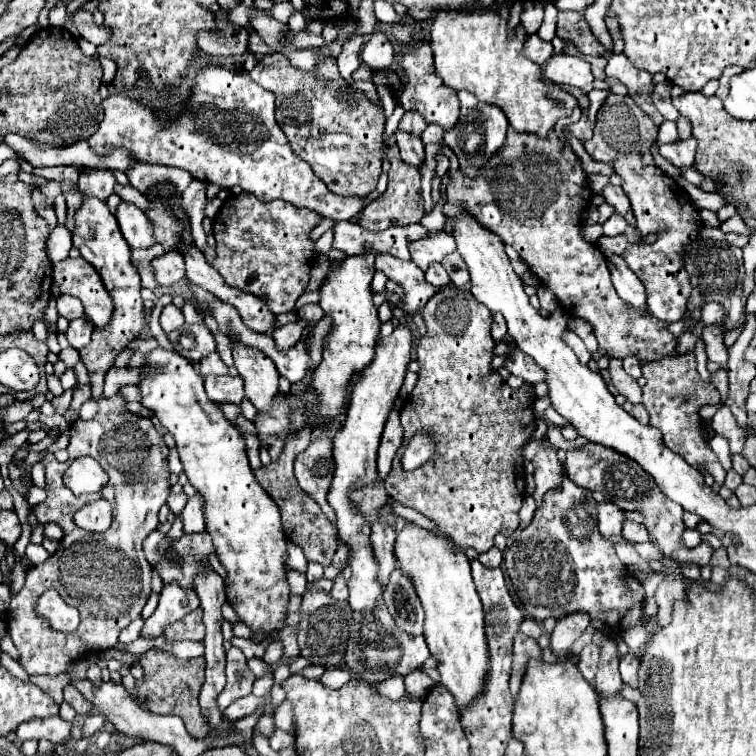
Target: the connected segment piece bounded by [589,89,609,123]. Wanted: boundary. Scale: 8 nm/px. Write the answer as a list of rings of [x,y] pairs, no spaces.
[[[593,89],[591,93],[589,93],[589,99],[591,99],[591,107],[589,107],[589,121],[591,123],[595,123],[595,115],[597,115],[597,111],[599,111],[599,105],[601,105],[601,101],[605,101],[605,97],[607,97],[609,93],[607,91],[599,91],[599,89]]]

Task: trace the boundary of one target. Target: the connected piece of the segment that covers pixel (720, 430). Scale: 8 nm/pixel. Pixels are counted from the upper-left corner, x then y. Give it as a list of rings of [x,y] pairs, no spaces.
[[[721,407],[715,413],[715,417],[711,419],[711,429],[729,441],[733,455],[739,455],[743,451],[743,443],[745,443],[743,431],[737,427],[737,421],[733,419],[733,415],[727,407]]]

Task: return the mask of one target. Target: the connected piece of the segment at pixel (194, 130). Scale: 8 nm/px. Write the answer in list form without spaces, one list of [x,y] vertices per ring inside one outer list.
[[[207,63],[197,71],[187,103],[171,119],[163,119],[153,105],[129,99],[127,95],[107,97],[103,109],[105,119],[89,137],[99,155],[111,147],[125,147],[145,163],[179,167],[195,179],[223,189],[239,185],[263,203],[283,199],[335,221],[357,217],[367,205],[367,197],[339,197],[331,193],[309,163],[291,151],[285,133],[275,121],[273,93],[253,83],[249,75],[233,73],[217,63]]]

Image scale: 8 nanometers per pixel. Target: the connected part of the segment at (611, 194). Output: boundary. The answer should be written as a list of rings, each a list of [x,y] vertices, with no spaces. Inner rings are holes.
[[[607,183],[607,185],[603,187],[601,195],[605,197],[609,205],[613,205],[613,207],[615,207],[615,211],[617,211],[617,213],[621,213],[621,215],[627,219],[627,223],[629,223],[629,225],[633,225],[633,227],[635,227],[629,198],[625,193],[623,193],[623,189],[621,189],[621,187],[615,187],[615,185]]]

